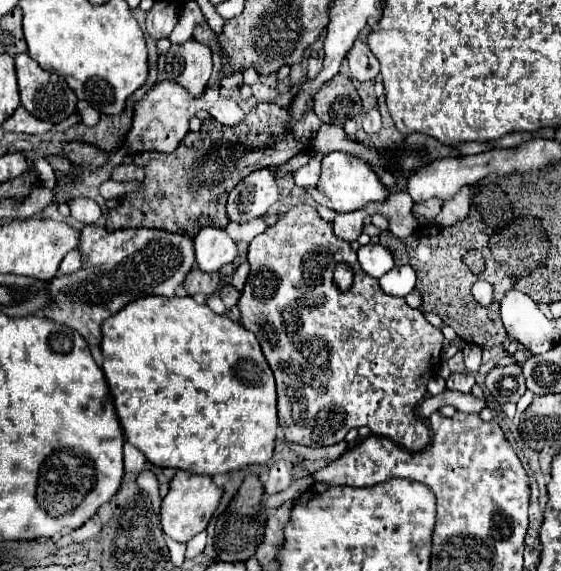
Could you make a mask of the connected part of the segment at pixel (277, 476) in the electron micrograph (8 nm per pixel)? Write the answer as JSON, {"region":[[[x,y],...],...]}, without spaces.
{"region":[[[276,460],[276,462],[270,466],[270,478],[268,478],[268,482],[264,484],[266,496],[276,494],[276,492],[282,492],[282,490],[286,490],[286,488],[290,486],[290,482],[292,482],[290,470],[292,470],[292,464],[288,464],[288,462],[284,462],[284,460]]]}

